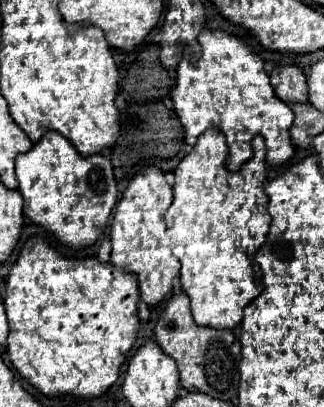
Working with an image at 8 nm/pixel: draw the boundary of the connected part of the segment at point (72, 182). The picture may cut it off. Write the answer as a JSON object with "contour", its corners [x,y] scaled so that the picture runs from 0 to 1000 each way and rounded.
{"contour":[[[142,319],[86,373],[49,383],[49,432],[56,467],[74,482],[74,526],[173,575],[191,600],[253,609],[290,600],[321,575],[364,467],[346,403],[309,373],[253,383],[210,339]]]}

